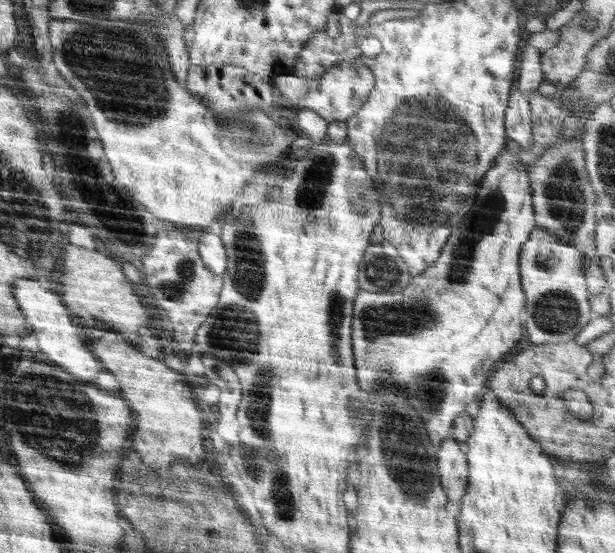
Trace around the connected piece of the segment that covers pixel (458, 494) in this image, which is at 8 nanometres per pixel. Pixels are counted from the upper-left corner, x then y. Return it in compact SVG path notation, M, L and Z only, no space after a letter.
M452 437L437 448L437 458L440 460L441 480L449 500L462 502L468 492L468 459L461 443Z

